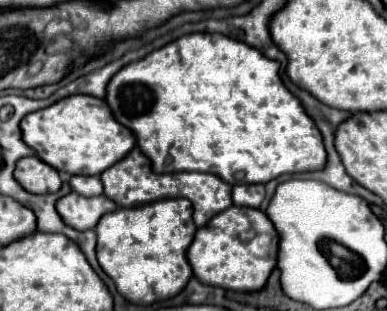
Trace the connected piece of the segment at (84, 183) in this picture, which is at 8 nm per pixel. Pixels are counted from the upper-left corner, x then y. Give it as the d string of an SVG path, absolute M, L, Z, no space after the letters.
M71 176L69 184L71 184L71 190L75 190L81 196L101 196L103 194L103 182L99 176Z

